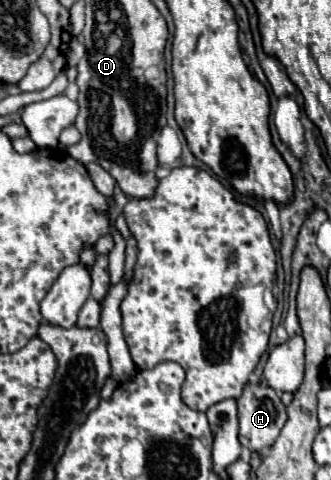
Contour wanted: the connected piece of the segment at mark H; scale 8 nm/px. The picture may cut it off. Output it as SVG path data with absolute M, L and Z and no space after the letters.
M264 382L246 384L238 398L240 444L252 452L272 446L286 422L286 406Z

